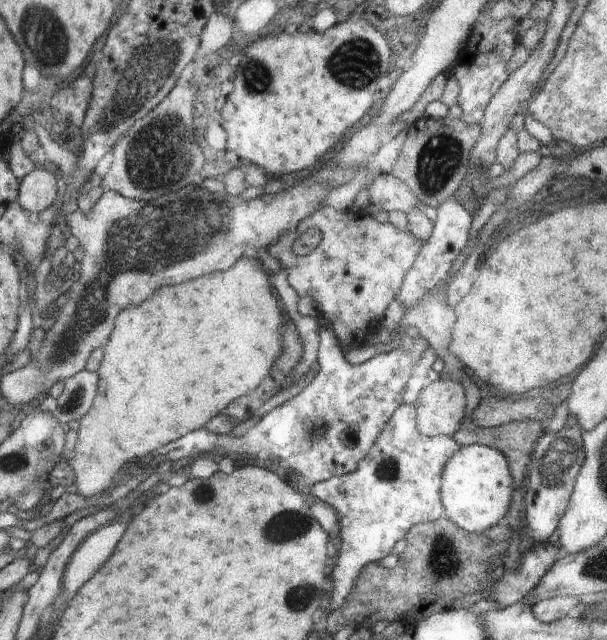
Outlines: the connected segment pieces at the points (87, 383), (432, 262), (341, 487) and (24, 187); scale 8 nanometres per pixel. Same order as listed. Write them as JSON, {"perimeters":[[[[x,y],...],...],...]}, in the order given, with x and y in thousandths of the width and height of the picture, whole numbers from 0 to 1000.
{"perimeters":[[[[142,577],[109,592],[105,609],[94,622],[92,641],[86,645],[102,666],[110,666],[119,656],[132,656],[148,641],[161,592],[158,581]]],[[[748,306],[735,311],[720,325],[720,342],[710,367],[684,403],[679,419],[666,433],[651,467],[666,481],[666,491],[677,483],[703,456],[708,456],[743,422],[748,405],[763,392],[773,375],[778,334],[774,334]]],[[[662,630],[638,659],[626,681],[618,688],[606,709],[591,722],[590,731],[578,739],[549,744],[535,752],[512,756],[514,775],[550,795],[557,803],[557,831],[562,834],[562,866],[554,873],[554,884],[542,892],[547,917],[540,936],[540,956],[563,948],[580,938],[580,922],[591,903],[598,884],[606,880],[626,880],[649,856],[649,850],[666,842],[679,822],[689,817],[715,816],[735,808],[725,778],[727,741],[738,717],[758,700],[756,694],[735,680],[707,683],[692,678],[682,653],[682,633]]],[[[56,264],[40,275],[31,294],[31,317],[40,328],[71,334],[94,313],[94,280],[77,264]]]]}

